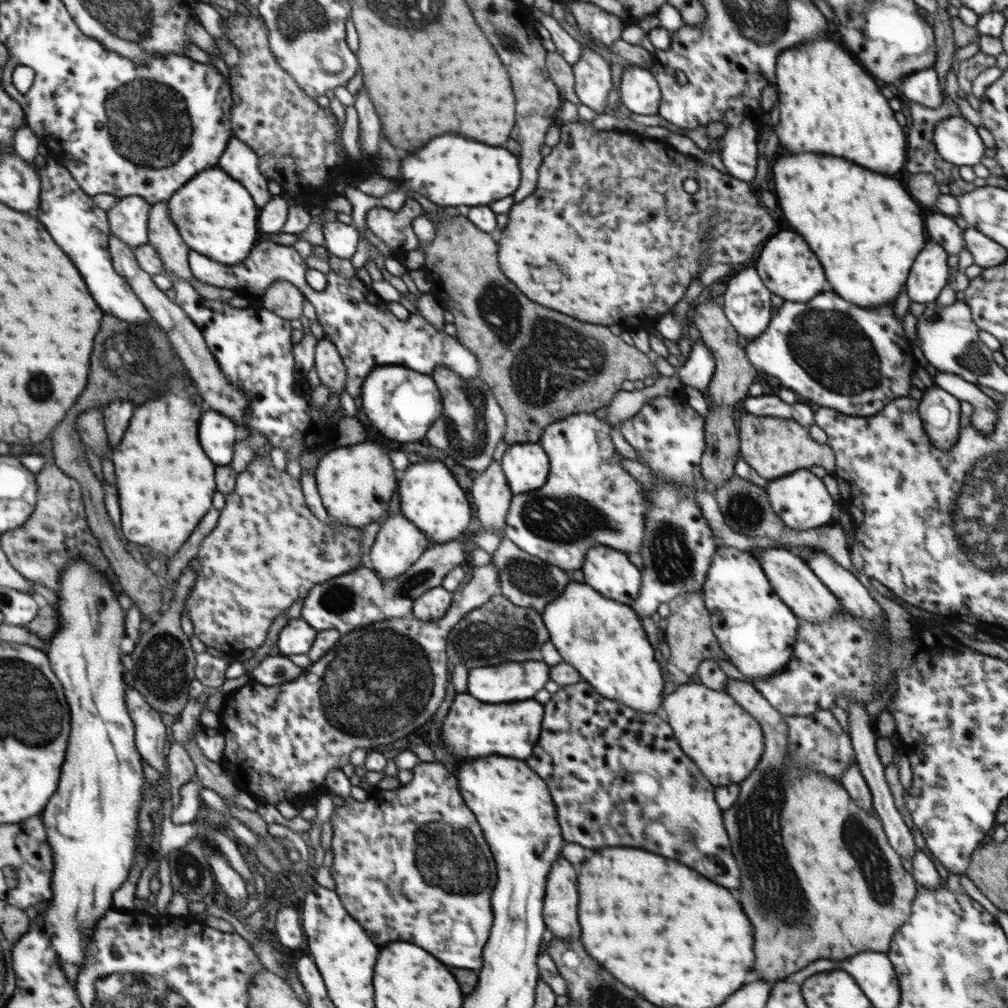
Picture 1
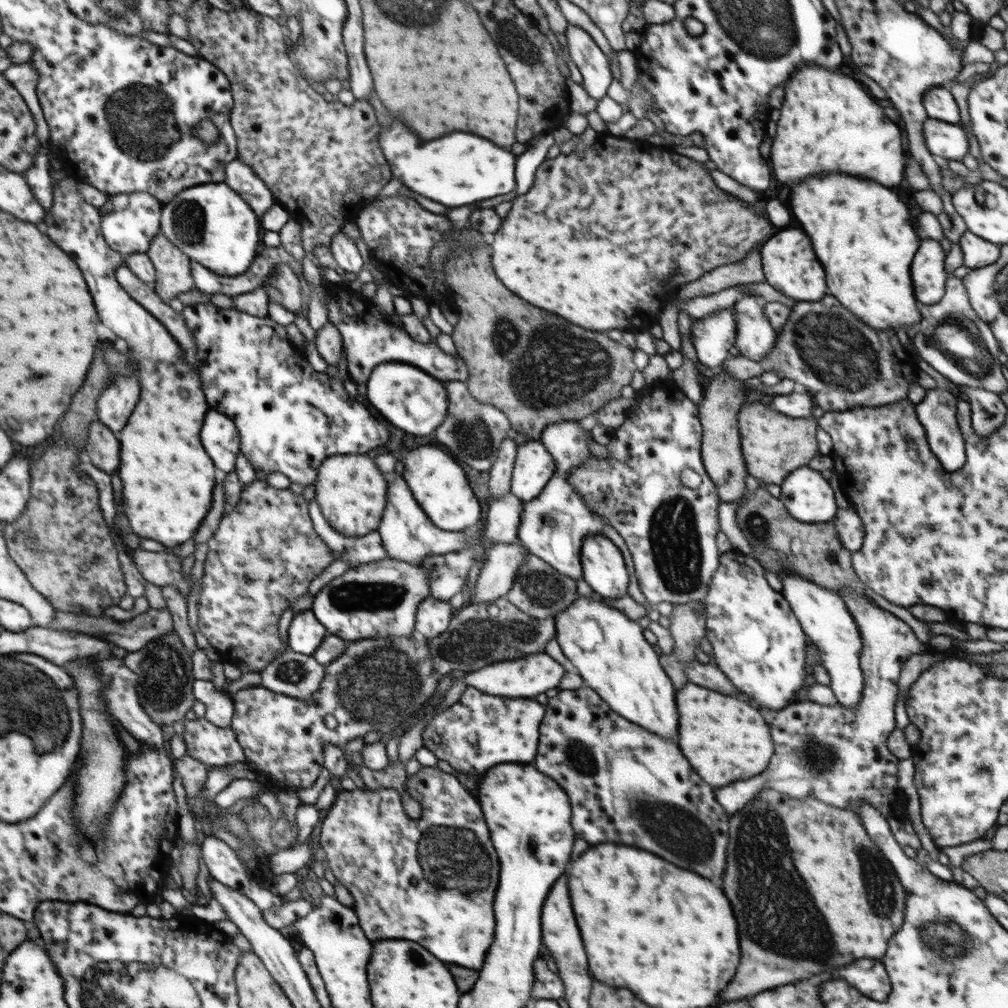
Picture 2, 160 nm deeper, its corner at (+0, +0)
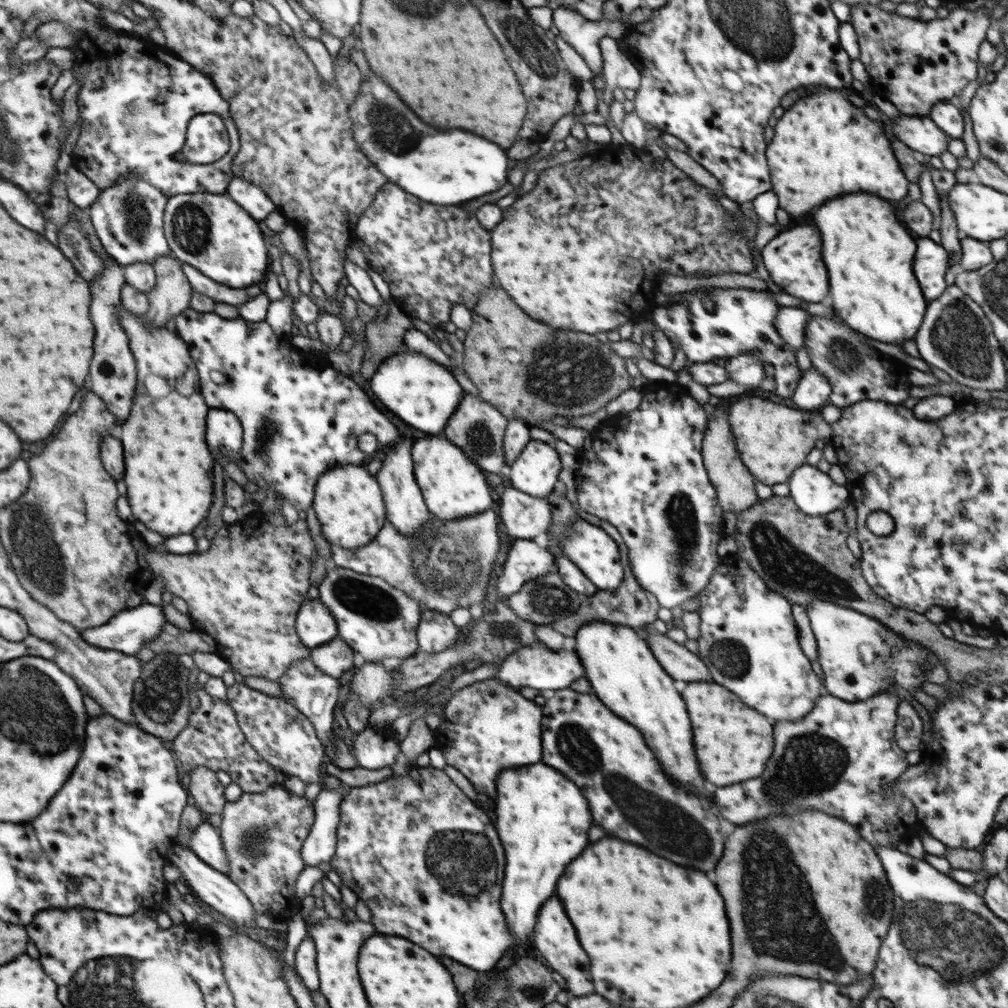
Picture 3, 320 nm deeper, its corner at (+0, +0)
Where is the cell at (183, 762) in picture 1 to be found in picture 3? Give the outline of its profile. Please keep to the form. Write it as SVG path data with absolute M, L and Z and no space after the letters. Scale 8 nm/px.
M199 766L187 774L187 781L197 813L202 811L210 815L222 812L227 801L225 786L218 781L213 770Z

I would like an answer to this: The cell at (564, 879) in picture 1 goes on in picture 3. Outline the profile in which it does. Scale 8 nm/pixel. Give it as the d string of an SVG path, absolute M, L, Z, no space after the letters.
M559 896L546 900L542 909L539 910L533 935L533 946L540 950L540 954L546 958L547 964L550 964L549 968L564 977L569 986L568 993L572 997L582 998L582 996L594 993L594 984L592 984L592 976L590 976L590 960L578 942L576 930L566 916Z

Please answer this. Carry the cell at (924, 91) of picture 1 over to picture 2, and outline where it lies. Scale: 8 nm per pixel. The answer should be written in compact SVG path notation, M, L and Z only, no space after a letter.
M933 86L927 90L923 96L923 105L930 118L944 120L950 124L960 122L958 105L948 86Z

